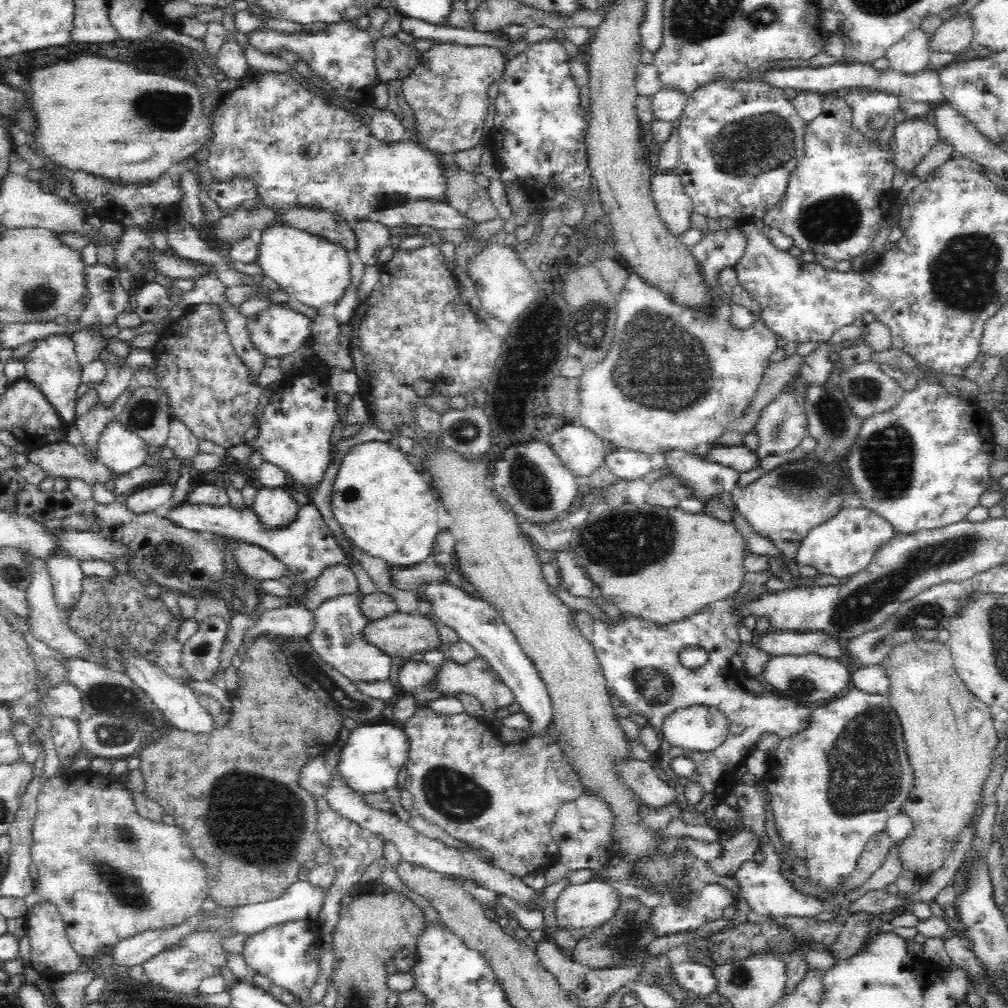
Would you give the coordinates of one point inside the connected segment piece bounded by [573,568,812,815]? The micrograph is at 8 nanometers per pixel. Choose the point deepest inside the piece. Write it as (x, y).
(640, 660)

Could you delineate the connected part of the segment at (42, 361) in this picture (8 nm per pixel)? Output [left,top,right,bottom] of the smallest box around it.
[25,333,82,428]

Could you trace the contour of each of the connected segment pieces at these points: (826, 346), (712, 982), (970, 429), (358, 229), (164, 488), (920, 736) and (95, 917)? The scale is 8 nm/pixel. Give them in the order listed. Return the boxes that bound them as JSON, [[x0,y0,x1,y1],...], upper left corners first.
[[798,341,836,387],[672,961,718,996],[845,381,995,535],[353,220,390,265],[122,482,174,514],[882,637,998,882],[30,774,209,961]]

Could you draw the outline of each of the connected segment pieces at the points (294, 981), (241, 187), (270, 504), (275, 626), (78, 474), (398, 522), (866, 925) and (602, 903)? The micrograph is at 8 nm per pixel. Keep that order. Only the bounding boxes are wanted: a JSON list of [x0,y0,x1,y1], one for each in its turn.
[[242,920,320,1002],[207,179,259,210],[253,486,301,527],[242,604,314,646],[26,440,117,484],[330,442,438,568],[827,912,874,961],[555,880,621,928]]

